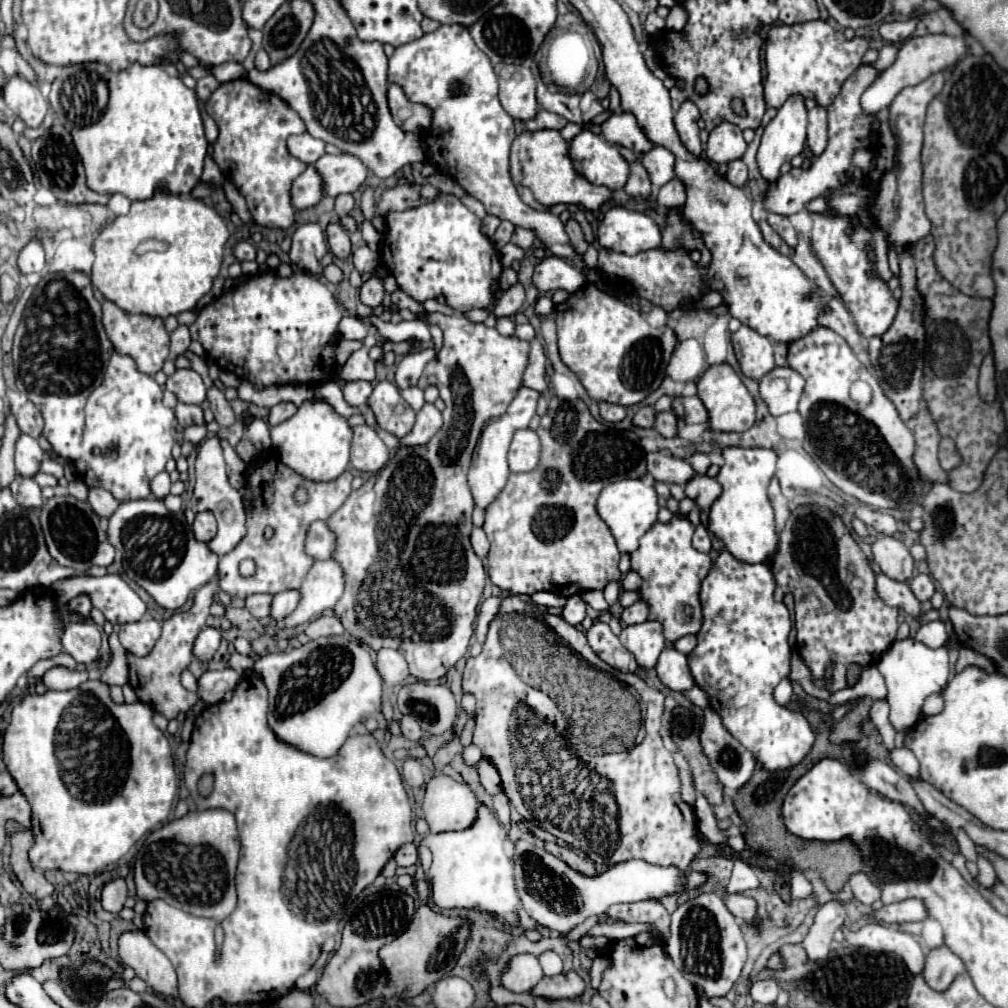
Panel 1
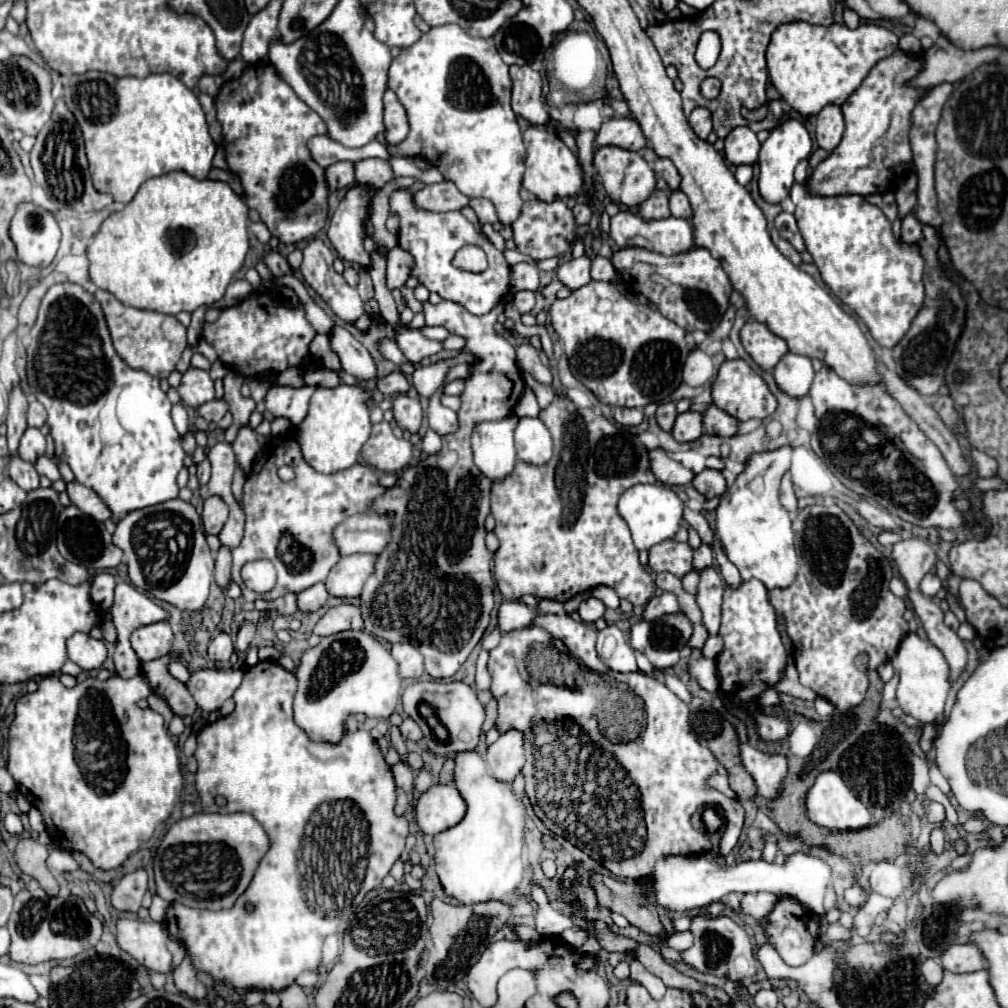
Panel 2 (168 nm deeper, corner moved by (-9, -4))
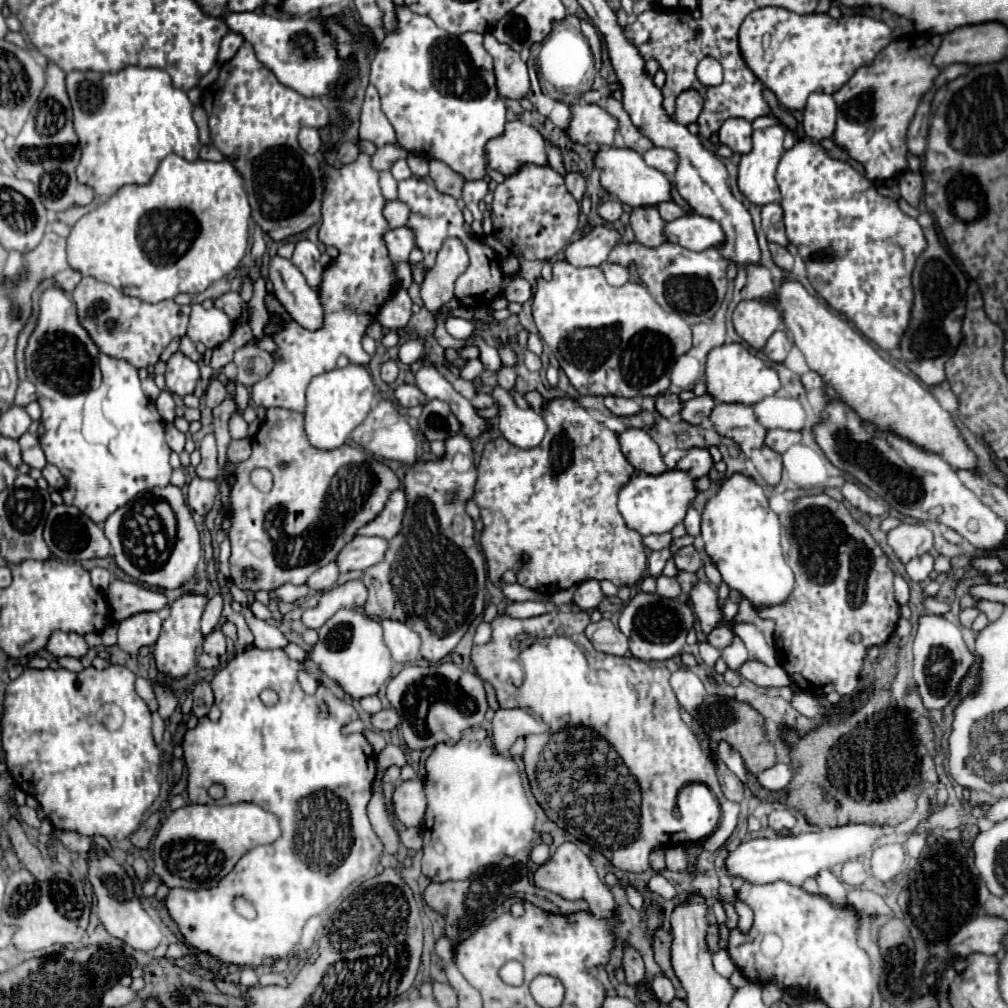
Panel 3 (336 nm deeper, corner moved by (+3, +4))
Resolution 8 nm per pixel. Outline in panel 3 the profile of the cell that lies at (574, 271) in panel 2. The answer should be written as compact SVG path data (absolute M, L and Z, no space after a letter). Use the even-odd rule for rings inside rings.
M598 225L592 229L590 235L566 247L566 261L576 267L602 265L608 259L610 251L620 243L620 239L622 239L622 233L618 229Z

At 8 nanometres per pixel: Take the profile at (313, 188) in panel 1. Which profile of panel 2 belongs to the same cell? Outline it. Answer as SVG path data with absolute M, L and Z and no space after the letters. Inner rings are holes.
M338 161L324 169L324 177L330 191L340 191L354 185L354 165L350 161Z

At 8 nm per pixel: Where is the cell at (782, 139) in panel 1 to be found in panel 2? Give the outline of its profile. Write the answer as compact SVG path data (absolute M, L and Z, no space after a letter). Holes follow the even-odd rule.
M786 119L778 127L770 131L770 137L762 143L758 165L760 165L760 195L770 203L780 203L790 195L790 187L794 185L794 169L802 159L808 159L812 153L812 139L806 127L798 119Z

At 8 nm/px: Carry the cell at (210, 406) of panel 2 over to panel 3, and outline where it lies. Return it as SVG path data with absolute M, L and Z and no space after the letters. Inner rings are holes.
M212 379L210 385L208 385L208 389L206 389L206 405L210 409L214 409L216 405L220 405L224 401L224 397L226 397L224 385L218 379Z

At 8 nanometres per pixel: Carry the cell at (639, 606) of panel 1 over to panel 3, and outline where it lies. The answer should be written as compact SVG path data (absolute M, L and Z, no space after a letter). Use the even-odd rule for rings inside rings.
M658 577L658 587L656 587L656 593L660 593L660 597L668 597L668 599L674 599L680 595L680 583L678 579L674 577Z

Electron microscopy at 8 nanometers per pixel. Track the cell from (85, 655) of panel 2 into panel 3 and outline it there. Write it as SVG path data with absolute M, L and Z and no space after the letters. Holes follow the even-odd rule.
M54 631L48 639L46 649L54 655L54 657L84 657L88 653L88 645L84 641L82 635L78 633L66 633L66 631Z

